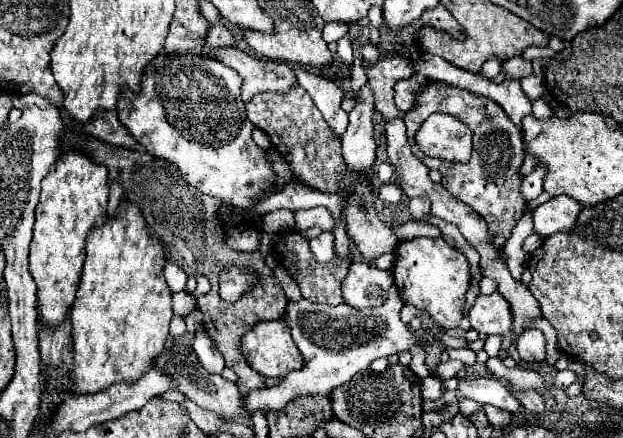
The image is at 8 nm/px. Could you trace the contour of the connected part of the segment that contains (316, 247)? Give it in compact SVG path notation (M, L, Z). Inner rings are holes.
M321 232L319 236L311 238L311 252L319 262L327 262L331 258L335 258L333 252L333 234L331 232Z

